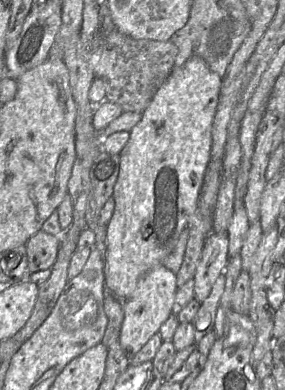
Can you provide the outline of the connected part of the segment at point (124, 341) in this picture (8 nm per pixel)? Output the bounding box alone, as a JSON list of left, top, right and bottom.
[119,266,176,359]

